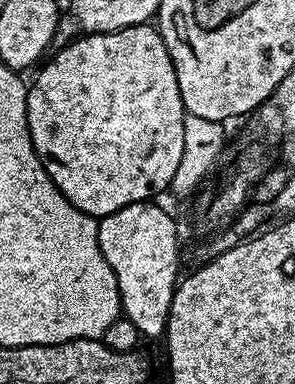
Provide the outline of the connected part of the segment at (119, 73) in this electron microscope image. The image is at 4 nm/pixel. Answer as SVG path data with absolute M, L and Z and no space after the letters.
M136 24L130 28L120 28L118 32L85 34L74 40L72 44L56 49L44 64L45 69L38 74L37 81L28 85L27 122L37 157L43 162L51 182L55 182L55 186L67 198L67 202L71 202L71 206L75 206L91 217L100 218L114 214L115 211L122 210L123 206L129 206L131 203L152 201L161 191L164 193L169 187L171 178L175 178L175 170L179 170L179 158L183 158L183 122L187 113L179 94L175 66L171 62L160 31L149 24Z

